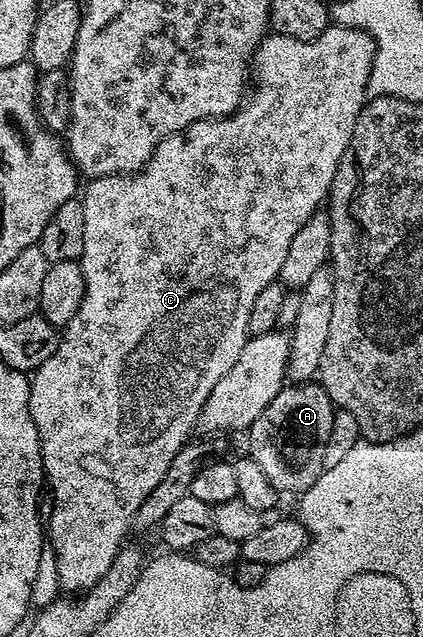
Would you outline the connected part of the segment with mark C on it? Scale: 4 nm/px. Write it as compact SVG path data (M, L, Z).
M330 25L326 31L319 33L319 37L315 37L311 41L299 41L295 37L287 37L276 33L266 34L265 38L261 40L261 44L257 46L256 51L253 52L251 75L255 80L255 86L252 88L248 98L242 102L241 106L233 114L225 115L222 119L195 121L187 130L167 137L155 149L155 153L149 158L147 165L141 168L140 171L133 172L132 175L108 175L107 177L90 178L88 180L89 188L86 189L85 195L83 191L83 202L85 205L83 209L84 236L83 253L79 260L83 269L83 277L85 278L83 305L79 305L79 313L75 313L75 317L71 317L69 324L60 332L55 353L51 353L51 357L47 357L47 361L43 361L43 365L39 365L36 371L32 372L29 381L29 412L35 421L35 429L39 433L41 463L45 466L47 487L48 490L49 487L53 490L53 512L50 515L48 512L47 515L47 543L48 546L52 547L57 558L57 581L62 592L84 593L90 591L105 576L107 569L111 569L111 561L115 561L115 557L120 553L121 548L126 546L128 539L125 538L131 535L133 518L139 513L139 505L143 505L143 501L147 501L147 493L151 493L151 489L155 489L155 485L159 485L159 481L163 481L167 469L171 469L173 458L181 452L182 447L186 443L190 442L192 435L189 434L192 433L193 427L195 431L195 424L200 420L203 405L207 401L207 397L211 397L211 389L215 389L215 385L219 385L219 377L226 375L231 369L231 365L235 365L235 361L239 361L239 353L243 353L243 345L251 338L249 322L251 321L251 309L255 305L255 297L259 297L259 293L266 285L278 282L283 269L283 261L287 258L287 248L291 246L291 237L295 237L295 233L299 233L299 229L303 229L303 225L307 225L309 218L326 202L328 193L333 188L333 178L339 169L343 153L349 148L349 142L355 133L355 121L359 121L359 113L365 108L367 102L369 74L371 73L371 65L373 64L376 48L372 37L369 36L369 32L360 31L357 27Z

